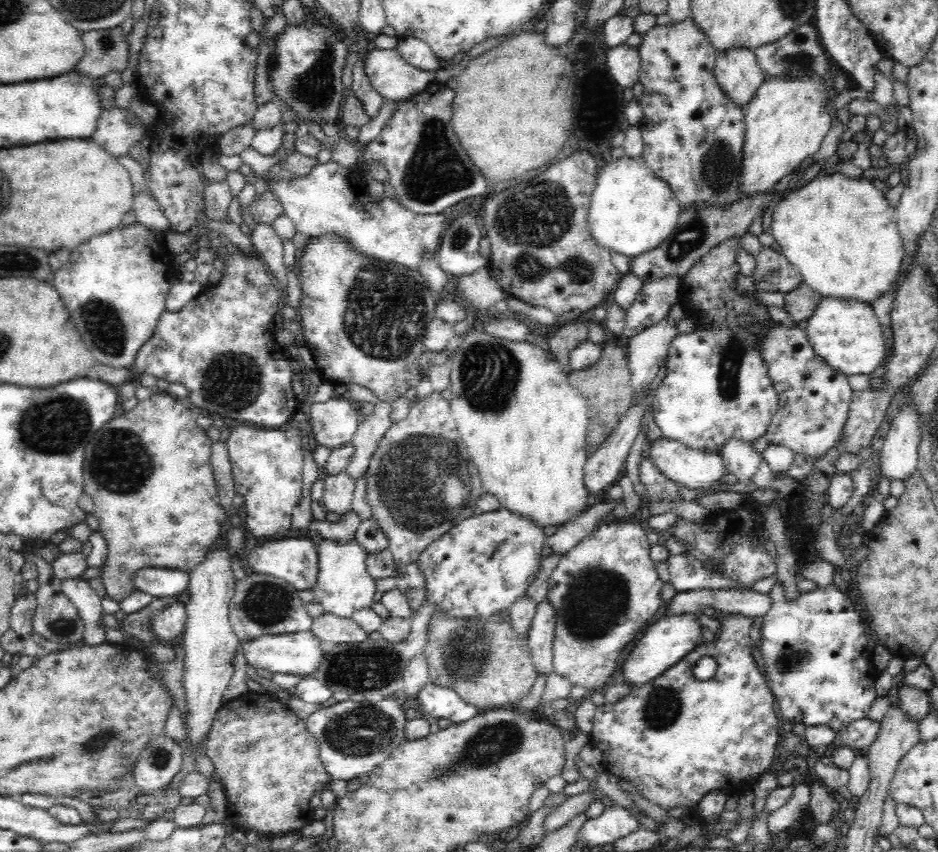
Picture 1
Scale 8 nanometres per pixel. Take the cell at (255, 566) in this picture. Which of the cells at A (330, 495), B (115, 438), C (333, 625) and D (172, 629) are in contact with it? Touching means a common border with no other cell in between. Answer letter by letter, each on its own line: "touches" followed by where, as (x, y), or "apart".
A: apart
B: apart
C: apart
D: apart

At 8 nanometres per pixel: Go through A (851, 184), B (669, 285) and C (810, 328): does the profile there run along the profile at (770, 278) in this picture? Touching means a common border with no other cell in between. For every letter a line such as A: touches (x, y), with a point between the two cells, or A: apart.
A: touches (793, 265)
B: apart
C: apart

